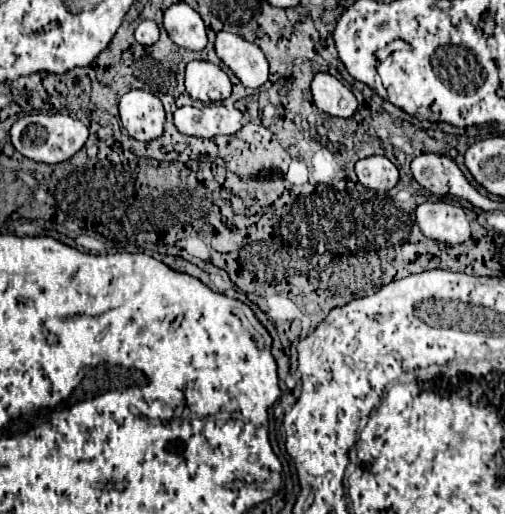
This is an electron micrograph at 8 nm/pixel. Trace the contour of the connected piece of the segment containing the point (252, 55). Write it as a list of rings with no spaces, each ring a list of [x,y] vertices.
[[[218,32],[214,46],[222,62],[246,88],[260,88],[268,82],[268,60],[256,44],[230,32]]]

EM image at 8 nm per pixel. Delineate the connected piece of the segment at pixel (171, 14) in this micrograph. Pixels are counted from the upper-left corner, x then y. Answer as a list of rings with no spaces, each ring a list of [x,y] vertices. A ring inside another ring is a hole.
[[[174,4],[164,12],[164,28],[174,44],[188,50],[204,50],[208,44],[206,26],[200,14],[188,4]]]

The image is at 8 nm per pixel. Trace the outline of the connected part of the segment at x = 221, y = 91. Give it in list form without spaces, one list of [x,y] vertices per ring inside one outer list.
[[[194,60],[186,66],[186,92],[194,100],[210,104],[226,100],[232,94],[232,82],[220,66]]]

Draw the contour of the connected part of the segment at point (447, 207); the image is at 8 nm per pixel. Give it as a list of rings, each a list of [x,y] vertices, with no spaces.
[[[424,202],[416,208],[416,222],[426,238],[444,244],[462,244],[470,238],[470,224],[460,206],[448,202]]]

